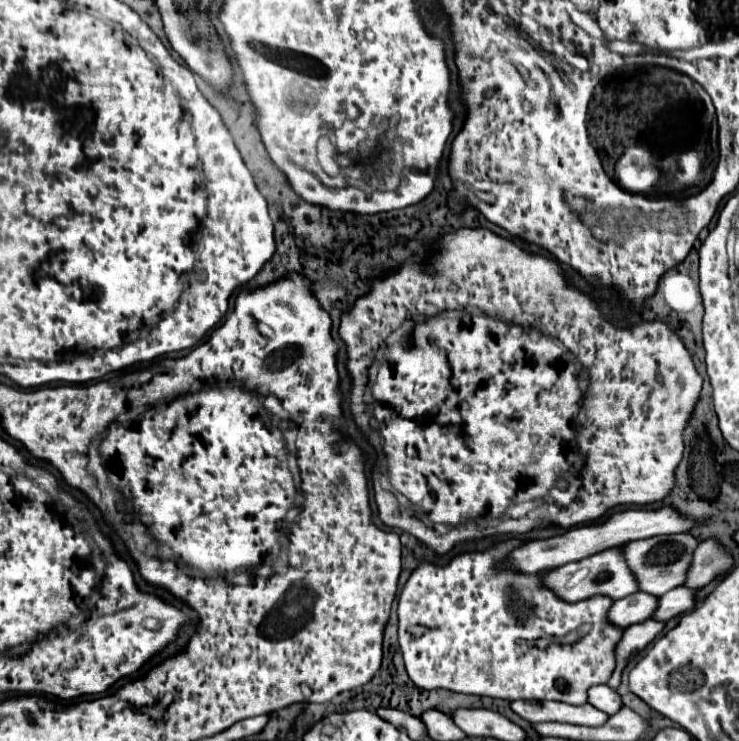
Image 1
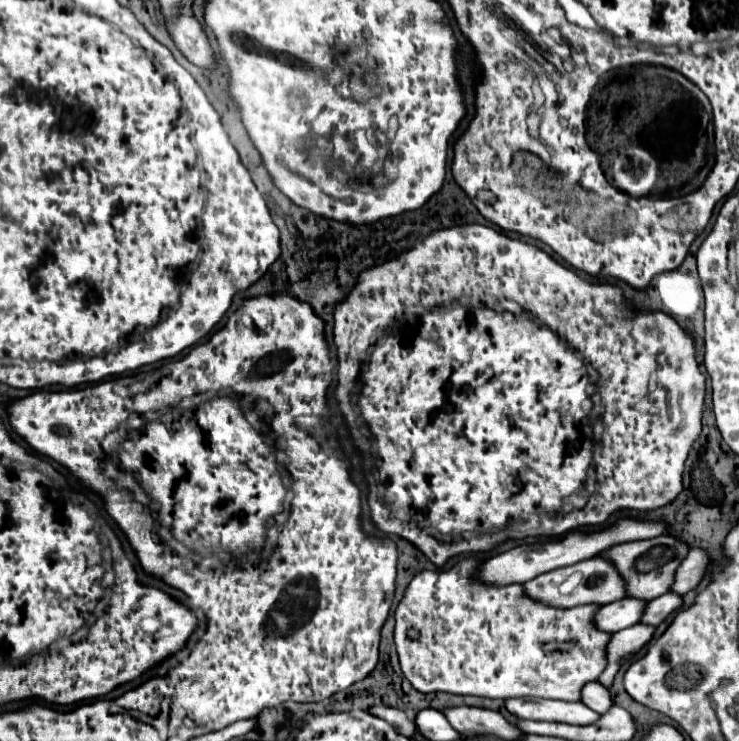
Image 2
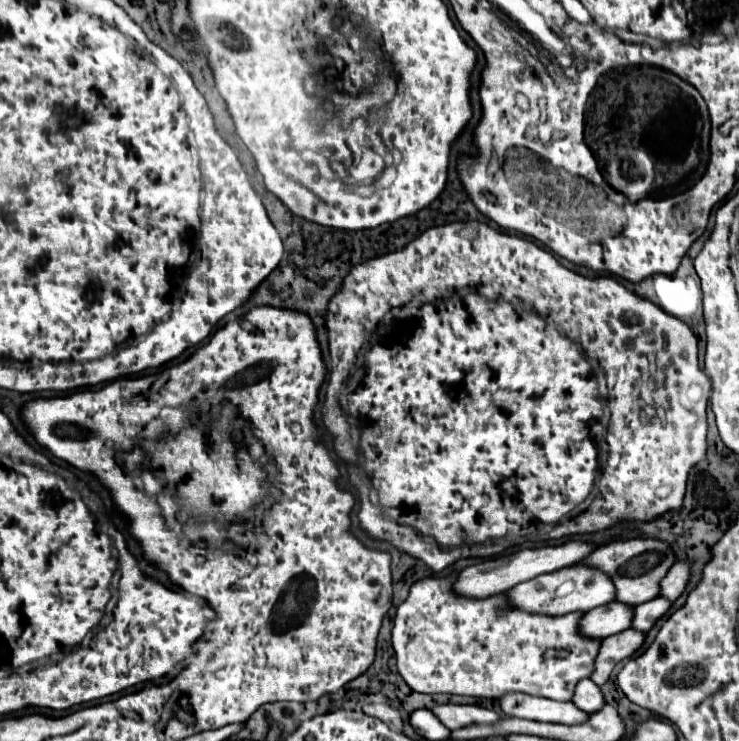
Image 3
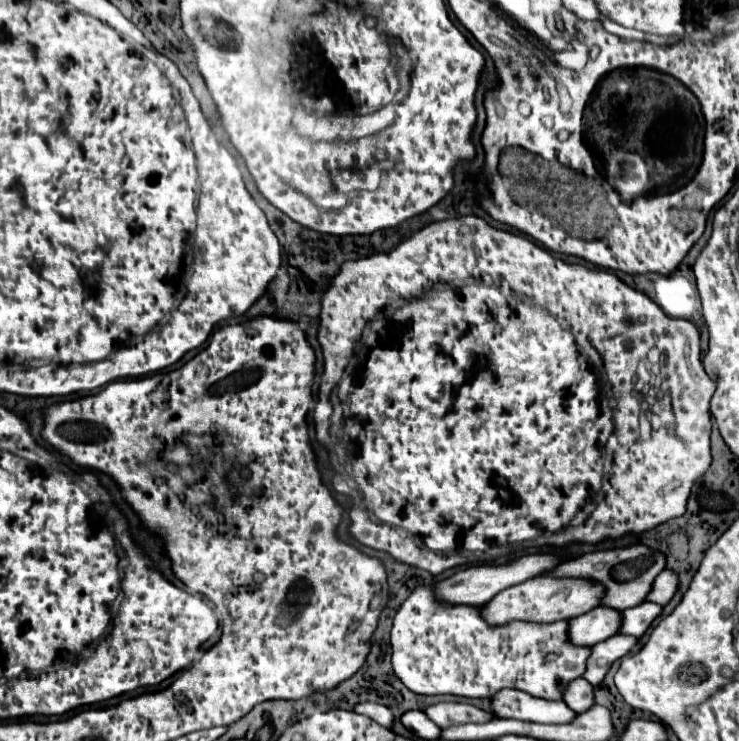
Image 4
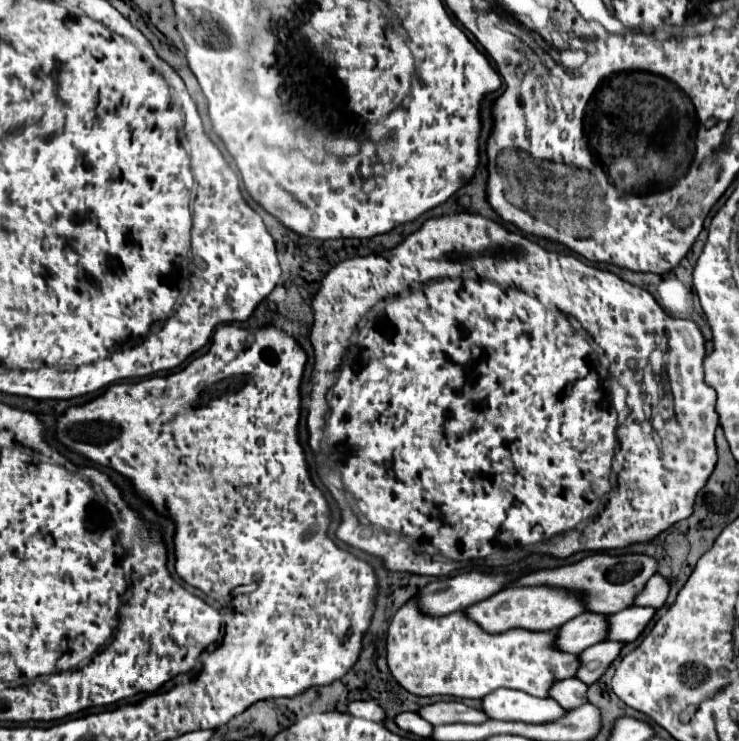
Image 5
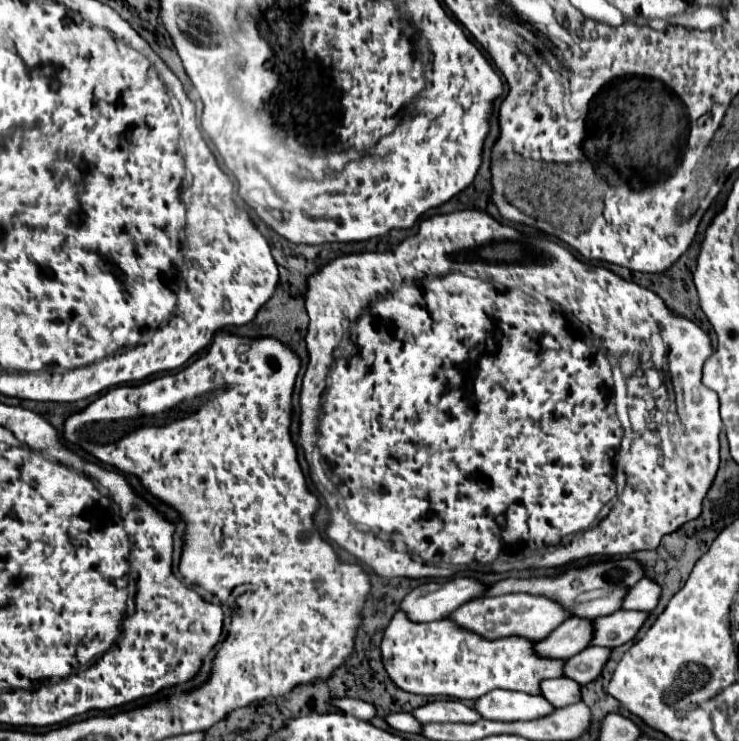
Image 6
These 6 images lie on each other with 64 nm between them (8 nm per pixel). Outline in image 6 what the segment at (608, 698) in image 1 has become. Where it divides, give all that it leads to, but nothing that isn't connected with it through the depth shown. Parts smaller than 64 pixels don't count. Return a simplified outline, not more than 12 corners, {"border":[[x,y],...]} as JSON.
{"border":[[572,678],[544,680],[542,696],[556,708],[582,700]]}

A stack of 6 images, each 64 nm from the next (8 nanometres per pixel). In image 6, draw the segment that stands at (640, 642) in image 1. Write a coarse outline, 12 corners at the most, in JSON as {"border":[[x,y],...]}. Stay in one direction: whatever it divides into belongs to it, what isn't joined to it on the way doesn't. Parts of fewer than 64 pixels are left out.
{"border":[[584,648],[564,676],[584,686],[600,676],[612,648]]}

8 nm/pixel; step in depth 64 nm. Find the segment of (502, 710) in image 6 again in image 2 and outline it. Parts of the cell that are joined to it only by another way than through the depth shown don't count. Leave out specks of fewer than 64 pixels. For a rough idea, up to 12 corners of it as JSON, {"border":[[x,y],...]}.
{"border":[[510,698],[522,720],[594,724],[598,712],[582,702]]}

